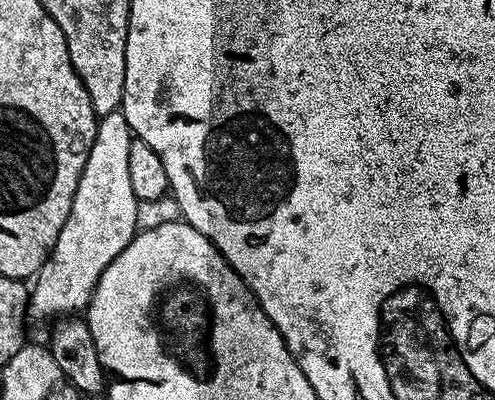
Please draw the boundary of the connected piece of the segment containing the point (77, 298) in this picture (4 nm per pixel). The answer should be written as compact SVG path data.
M123 110L99 116L94 145L90 145L90 153L86 157L86 165L82 169L82 177L74 193L74 205L70 205L70 217L66 217L66 225L62 225L62 233L58 233L54 249L48 254L48 260L36 272L30 287L28 313L33 320L55 320L57 317L68 317L73 313L83 312L92 300L98 277L102 277L106 265L110 265L110 261L114 261L114 257L118 257L118 253L122 253L122 249L126 249L126 245L130 245L130 241L136 235L138 201L134 197L134 189L130 186L130 145L133 138Z

